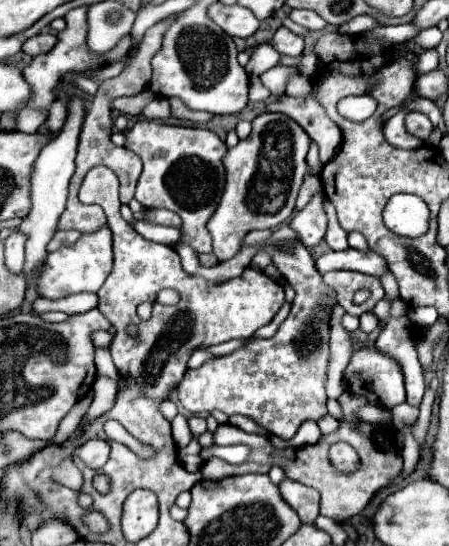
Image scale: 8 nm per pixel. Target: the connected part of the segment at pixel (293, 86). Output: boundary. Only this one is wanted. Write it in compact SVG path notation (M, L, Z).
M305 75L291 77L291 81L287 85L287 95L291 95L291 97L309 97L311 93L313 93L313 85L311 85L309 77L305 77Z

